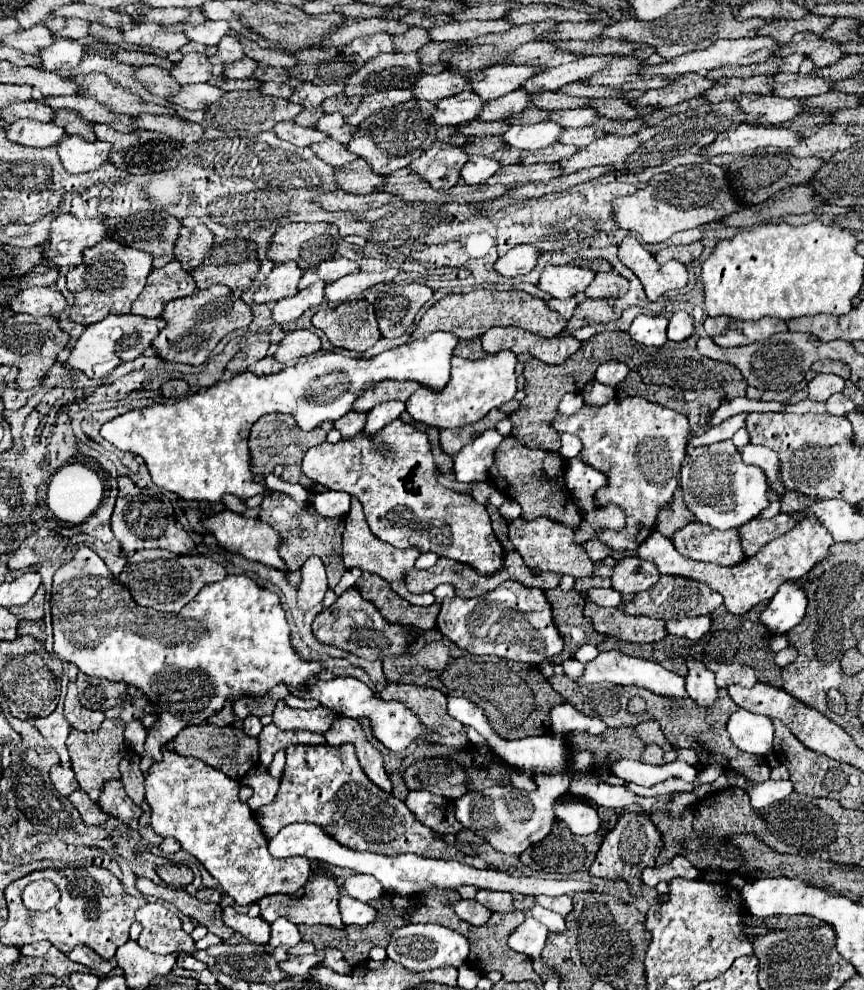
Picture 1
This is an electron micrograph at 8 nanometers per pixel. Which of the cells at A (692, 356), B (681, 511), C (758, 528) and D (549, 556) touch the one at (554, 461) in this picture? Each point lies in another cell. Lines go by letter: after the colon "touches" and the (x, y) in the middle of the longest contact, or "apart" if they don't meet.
A: touches (531, 447)
B: apart
C: apart
D: touches (550, 519)

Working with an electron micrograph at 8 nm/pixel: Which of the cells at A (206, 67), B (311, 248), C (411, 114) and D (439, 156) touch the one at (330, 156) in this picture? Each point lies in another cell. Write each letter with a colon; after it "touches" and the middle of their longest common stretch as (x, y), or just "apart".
A: apart
B: apart
C: touches (351, 151)
D: apart

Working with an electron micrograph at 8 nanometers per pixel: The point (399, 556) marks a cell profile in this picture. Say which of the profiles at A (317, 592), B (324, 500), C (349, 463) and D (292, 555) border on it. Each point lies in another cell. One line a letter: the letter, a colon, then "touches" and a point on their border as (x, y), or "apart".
A: apart
B: touches (350, 508)
C: touches (378, 537)
D: touches (342, 544)

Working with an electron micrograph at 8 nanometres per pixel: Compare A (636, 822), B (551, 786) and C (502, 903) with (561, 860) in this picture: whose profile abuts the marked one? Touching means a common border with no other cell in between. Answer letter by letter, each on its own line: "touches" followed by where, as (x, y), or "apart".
A: touches (596, 854)
B: touches (540, 840)
C: apart

